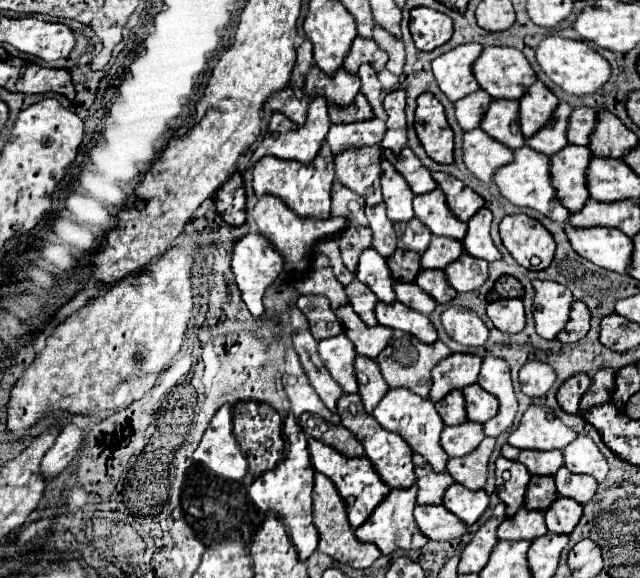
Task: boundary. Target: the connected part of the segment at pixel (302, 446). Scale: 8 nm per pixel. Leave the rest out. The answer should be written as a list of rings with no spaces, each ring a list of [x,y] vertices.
[[[290,413],[284,419],[282,431],[286,431],[286,441],[290,437],[290,447],[286,449],[286,455],[282,459],[282,463],[278,463],[272,471],[266,471],[262,475],[258,475],[250,487],[250,497],[256,503],[256,507],[260,509],[260,513],[276,513],[284,519],[290,539],[298,549],[298,555],[302,561],[306,561],[310,557],[310,553],[316,551],[318,545],[318,531],[314,529],[312,523],[312,481],[314,481],[314,467],[310,463],[310,453],[308,453],[308,441],[306,441],[306,433],[304,429],[298,425],[298,421],[294,419],[294,415]]]

